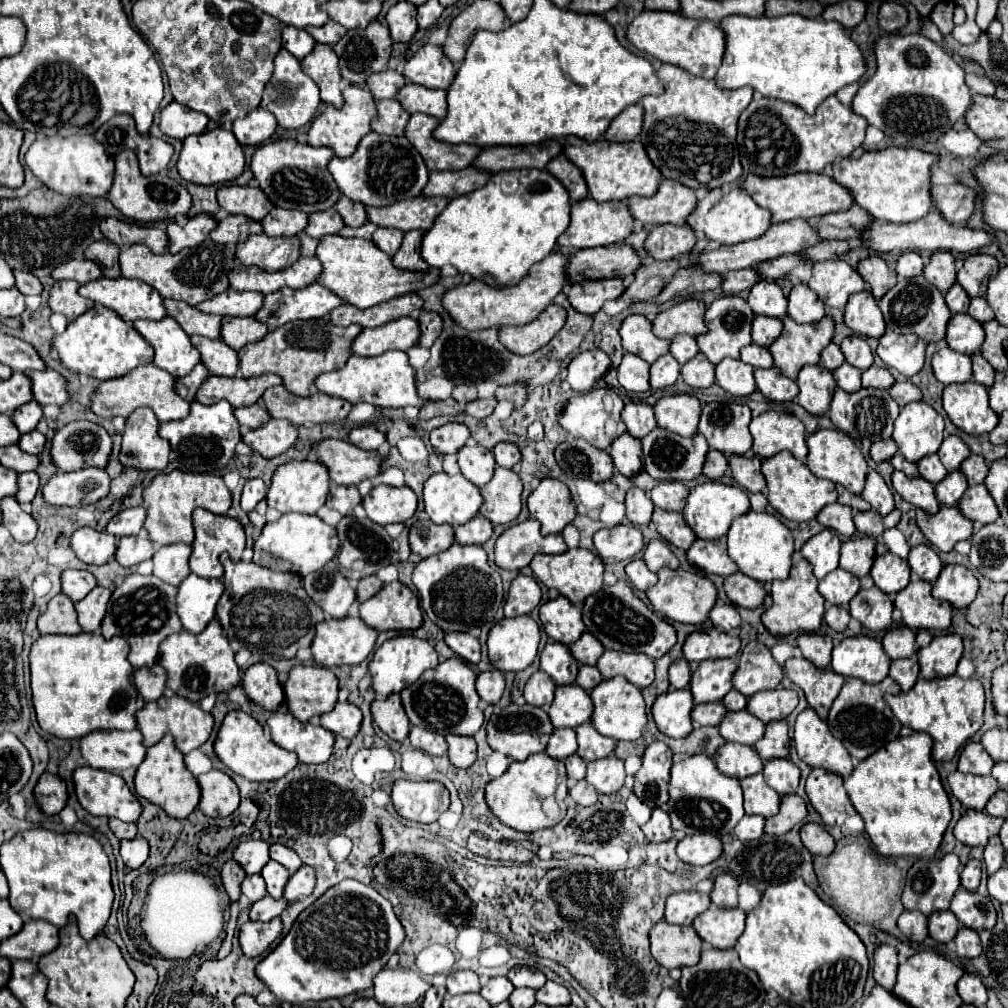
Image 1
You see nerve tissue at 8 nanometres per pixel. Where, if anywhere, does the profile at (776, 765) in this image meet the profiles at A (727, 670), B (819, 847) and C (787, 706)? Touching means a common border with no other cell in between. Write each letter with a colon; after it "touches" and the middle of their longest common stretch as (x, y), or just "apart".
A: apart
B: apart
C: apart

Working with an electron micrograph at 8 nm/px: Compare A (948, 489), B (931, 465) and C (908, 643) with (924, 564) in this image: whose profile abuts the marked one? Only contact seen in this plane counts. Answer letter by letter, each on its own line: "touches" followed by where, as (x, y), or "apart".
A: apart
B: apart
C: apart

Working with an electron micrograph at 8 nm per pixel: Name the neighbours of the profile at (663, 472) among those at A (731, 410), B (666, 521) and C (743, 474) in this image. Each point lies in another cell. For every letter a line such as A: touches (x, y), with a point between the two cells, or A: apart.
A: touches (704, 438)
B: apart
C: apart

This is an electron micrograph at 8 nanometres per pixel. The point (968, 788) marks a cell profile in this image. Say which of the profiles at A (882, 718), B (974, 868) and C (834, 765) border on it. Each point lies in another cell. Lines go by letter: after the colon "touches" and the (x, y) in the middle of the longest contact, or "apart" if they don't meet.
A: apart
B: apart
C: apart

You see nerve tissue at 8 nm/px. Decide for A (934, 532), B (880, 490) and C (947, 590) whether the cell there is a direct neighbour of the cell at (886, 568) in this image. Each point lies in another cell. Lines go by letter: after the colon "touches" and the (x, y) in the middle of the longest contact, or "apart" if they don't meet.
A: apart
B: apart
C: apart

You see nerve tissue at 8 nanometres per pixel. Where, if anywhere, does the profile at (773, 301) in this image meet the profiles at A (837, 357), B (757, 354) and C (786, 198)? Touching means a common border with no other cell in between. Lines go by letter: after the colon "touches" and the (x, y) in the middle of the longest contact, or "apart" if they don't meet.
A: apart
B: apart
C: apart

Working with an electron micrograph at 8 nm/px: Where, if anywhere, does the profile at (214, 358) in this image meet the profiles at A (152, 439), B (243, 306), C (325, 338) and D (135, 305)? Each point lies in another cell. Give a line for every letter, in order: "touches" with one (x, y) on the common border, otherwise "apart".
A: apart
B: apart
C: touches (239, 363)
D: apart

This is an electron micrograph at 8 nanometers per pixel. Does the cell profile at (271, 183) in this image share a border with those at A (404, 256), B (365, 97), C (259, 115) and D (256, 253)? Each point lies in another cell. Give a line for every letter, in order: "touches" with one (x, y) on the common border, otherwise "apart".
A: apart
B: touches (321, 146)
C: touches (264, 143)
D: apart

